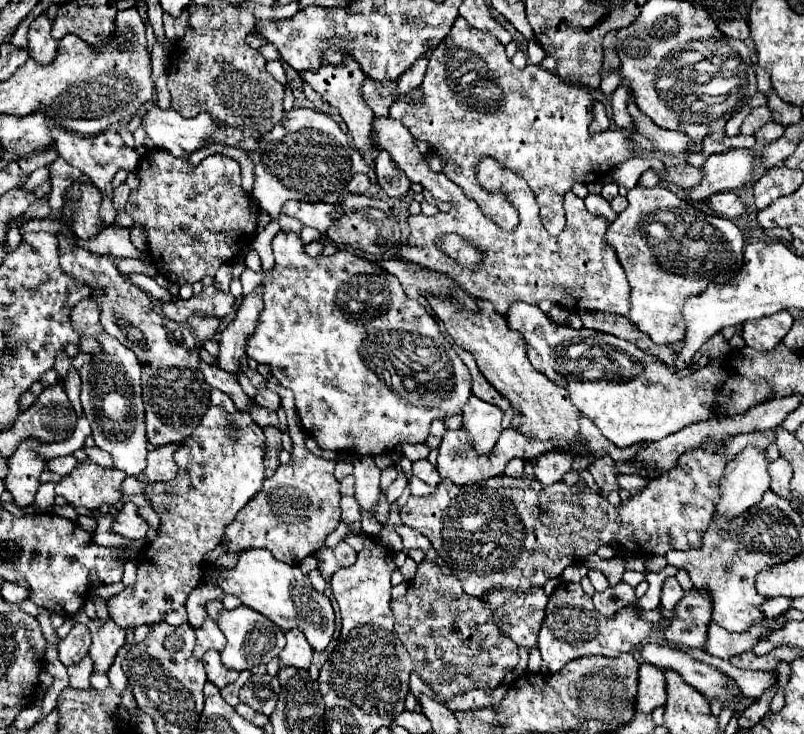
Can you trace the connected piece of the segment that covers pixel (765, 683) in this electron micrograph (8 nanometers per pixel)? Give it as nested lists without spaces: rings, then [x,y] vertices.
[[[676,644],[676,648],[678,648],[680,652],[690,654],[694,660],[700,660],[700,662],[704,662],[704,664],[708,664],[708,666],[718,668],[718,670],[720,670],[720,672],[724,672],[728,678],[734,678],[734,682],[738,684],[738,688],[742,690],[742,694],[744,694],[744,696],[748,696],[748,698],[758,698],[758,696],[762,696],[762,692],[764,692],[766,688],[770,688],[772,684],[776,684],[776,682],[778,682],[778,674],[776,674],[774,670],[770,670],[770,672],[740,670],[740,668],[732,666],[728,660],[714,658],[714,656],[712,656],[712,658],[710,658],[710,656],[706,656],[706,652],[704,652],[704,650],[688,648],[688,646],[684,646],[684,644]]]

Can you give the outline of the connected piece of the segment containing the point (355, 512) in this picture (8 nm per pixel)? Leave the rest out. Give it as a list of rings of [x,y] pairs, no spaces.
[[[342,496],[342,522],[354,524],[354,532],[362,534],[360,532],[360,508],[352,496]]]

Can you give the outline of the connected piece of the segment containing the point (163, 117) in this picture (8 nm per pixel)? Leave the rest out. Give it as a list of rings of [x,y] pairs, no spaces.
[[[156,106],[146,112],[144,126],[146,134],[158,148],[184,158],[208,146],[212,142],[212,136],[222,130],[222,126],[214,122],[208,112],[202,112],[196,118],[188,120],[174,110],[160,110]]]

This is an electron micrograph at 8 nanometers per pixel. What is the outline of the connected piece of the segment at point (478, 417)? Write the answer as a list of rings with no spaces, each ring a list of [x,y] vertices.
[[[470,396],[462,414],[464,414],[464,428],[470,432],[474,448],[480,454],[489,454],[494,444],[498,442],[498,436],[502,434],[504,412],[494,404]]]

